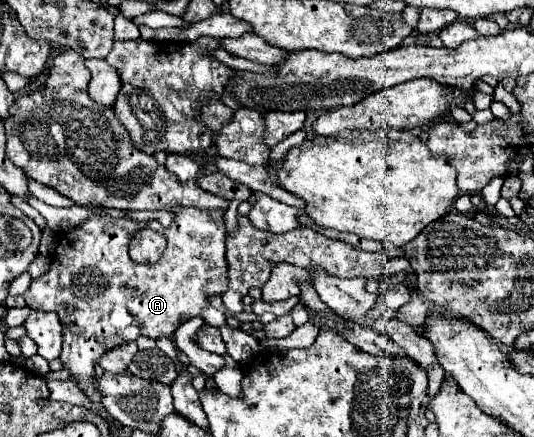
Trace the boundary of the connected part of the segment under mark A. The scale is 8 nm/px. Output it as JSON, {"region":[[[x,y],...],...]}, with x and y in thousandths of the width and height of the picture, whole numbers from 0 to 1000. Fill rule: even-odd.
{"region":[[[339,476],[339,481],[331,481],[331,499],[324,503],[324,513],[320,513],[316,522],[305,522],[305,517],[301,517],[298,508],[290,508],[290,503],[279,508],[275,517],[279,517],[283,526],[290,526],[290,531],[298,531],[298,535],[305,535],[305,540],[313,545],[313,572],[309,572],[309,581],[301,586],[301,595],[298,595],[294,604],[253,604],[253,600],[242,590],[242,554],[245,554],[245,540],[249,540],[253,526],[260,526],[260,522],[268,522],[268,517],[260,517],[257,508],[234,503],[234,499],[227,499],[227,503],[212,503],[212,499],[167,494],[155,513],[133,522],[125,535],[110,535],[110,540],[107,540],[107,563],[103,563],[103,577],[99,577],[99,590],[96,590],[96,613],[92,613],[92,622],[81,627],[77,636],[62,641],[58,654],[54,654],[54,664],[43,673],[43,682],[47,682],[51,700],[62,705],[62,709],[103,714],[103,719],[110,723],[110,737],[114,737],[114,746],[118,746],[118,805],[114,805],[114,828],[118,828],[122,842],[133,851],[137,874],[140,874],[140,879],[144,879],[144,883],[148,883],[170,915],[178,915],[178,920],[189,915],[185,897],[178,892],[178,865],[174,865],[174,860],[178,860],[174,838],[182,833],[185,815],[193,815],[193,810],[197,810],[200,801],[208,801],[212,792],[223,792],[223,787],[234,787],[234,783],[253,778],[257,769],[298,773],[301,764],[309,764],[309,769],[324,764],[324,760],[331,755],[331,741],[335,741],[339,719],[373,723],[376,709],[391,700],[391,686],[388,686],[388,682],[391,682],[395,673],[418,673],[418,668],[425,664],[425,650],[429,650],[429,645],[425,645],[425,595],[421,595],[421,499],[418,499],[418,494],[421,494],[421,485],[414,485],[414,481],[399,481],[399,485],[391,485],[391,481],[369,481],[369,476]]]}

